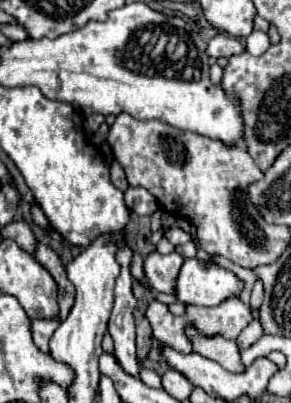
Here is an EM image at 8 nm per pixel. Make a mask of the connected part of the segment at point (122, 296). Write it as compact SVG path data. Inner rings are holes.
M120 246L116 252L116 260L120 264L120 276L116 278L116 290L114 290L114 308L108 322L108 332L114 340L114 356L128 372L130 376L138 378L140 364L136 358L136 324L134 324L134 308L136 298L132 294L132 274L130 274L130 262L132 262L132 250L130 246Z

